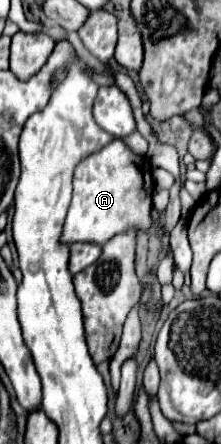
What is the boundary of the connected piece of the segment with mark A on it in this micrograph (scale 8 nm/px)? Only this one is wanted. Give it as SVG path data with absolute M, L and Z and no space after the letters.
M115 139L75 167L73 199L63 225L61 243L103 245L107 239L129 227L137 227L139 231L151 229L151 193L153 175L149 159L135 155L123 141Z

